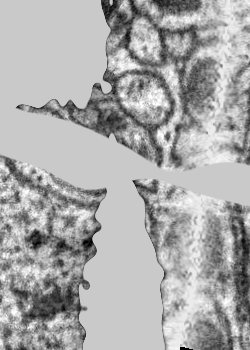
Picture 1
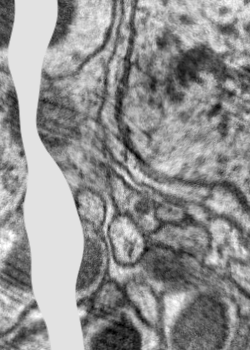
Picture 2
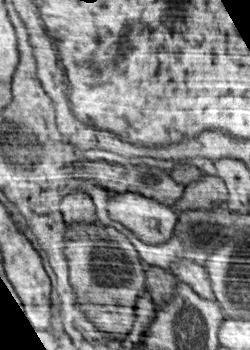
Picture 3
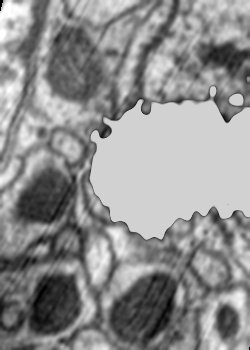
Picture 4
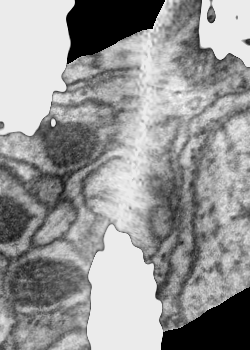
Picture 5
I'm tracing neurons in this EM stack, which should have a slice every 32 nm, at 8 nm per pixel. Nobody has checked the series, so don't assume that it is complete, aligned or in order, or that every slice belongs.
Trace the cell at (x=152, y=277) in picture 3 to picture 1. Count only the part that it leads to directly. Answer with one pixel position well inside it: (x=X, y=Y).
(x=179, y=44)

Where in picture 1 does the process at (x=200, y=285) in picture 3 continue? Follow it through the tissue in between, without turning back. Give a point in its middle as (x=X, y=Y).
(x=144, y=38)

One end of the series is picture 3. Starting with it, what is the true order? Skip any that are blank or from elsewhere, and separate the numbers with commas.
3, 2, 5, 4, 1

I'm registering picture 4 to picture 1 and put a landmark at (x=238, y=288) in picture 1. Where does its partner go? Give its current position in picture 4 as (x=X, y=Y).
(x=45, y=8)

